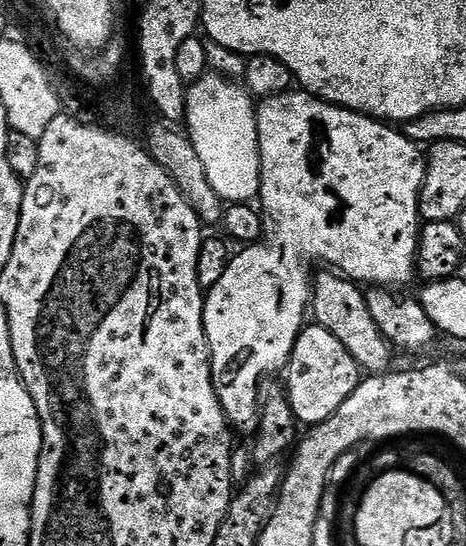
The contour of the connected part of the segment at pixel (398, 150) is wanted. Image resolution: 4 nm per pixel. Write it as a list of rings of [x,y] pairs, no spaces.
[[[289,91],[282,95],[263,98],[256,110],[256,122],[258,123],[258,143],[260,144],[260,195],[258,198],[259,208],[266,218],[264,222],[263,240],[251,246],[250,251],[240,251],[231,258],[225,269],[225,274],[212,289],[207,290],[204,298],[204,330],[208,340],[208,354],[212,360],[212,382],[214,391],[220,400],[220,406],[224,409],[229,426],[237,434],[255,434],[258,424],[258,406],[260,403],[260,390],[262,382],[271,373],[279,374],[285,368],[292,354],[294,343],[298,339],[300,330],[306,324],[306,318],[310,313],[310,294],[312,292],[312,276],[315,261],[324,267],[331,267],[335,272],[342,273],[364,287],[404,287],[416,273],[416,248],[420,242],[420,188],[424,182],[424,167],[426,164],[425,154],[417,142],[404,136],[399,128],[383,121],[377,121],[375,117],[368,117],[365,113],[355,113],[349,109],[343,109],[341,105],[332,105],[329,101],[323,101],[320,97],[314,97],[311,93],[303,91]]]

